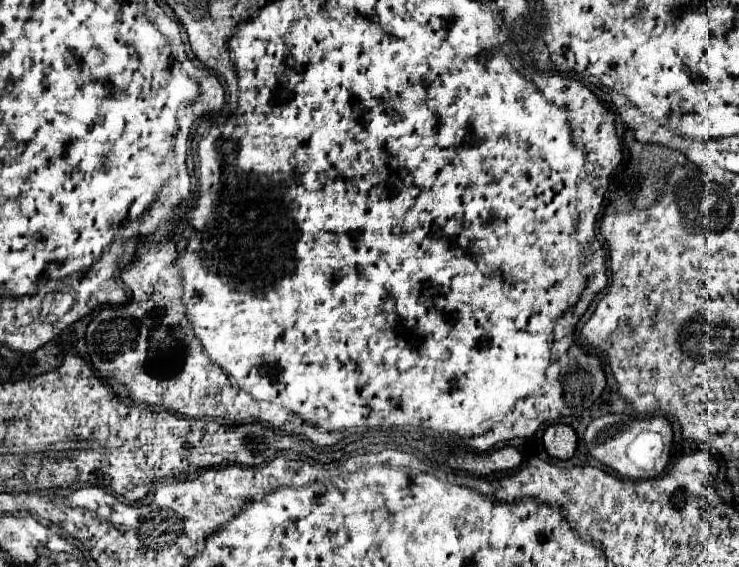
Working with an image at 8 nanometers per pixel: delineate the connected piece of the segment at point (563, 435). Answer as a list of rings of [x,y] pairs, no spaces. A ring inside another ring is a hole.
[[[553,424],[543,434],[543,444],[549,456],[569,460],[577,450],[577,434],[567,424]]]

